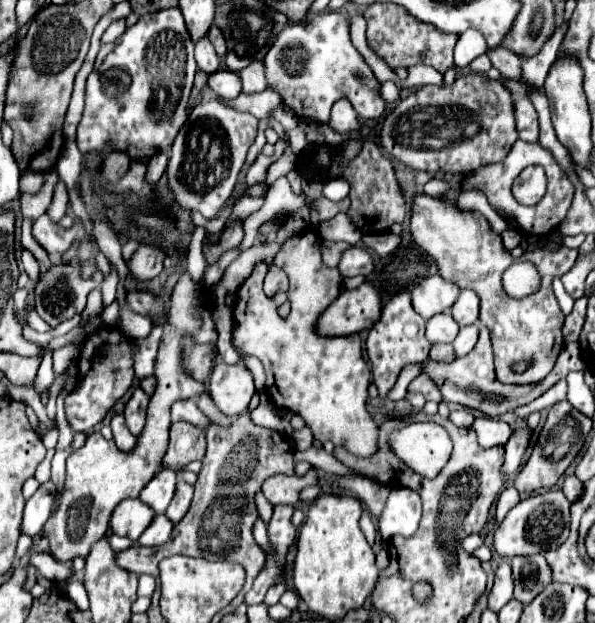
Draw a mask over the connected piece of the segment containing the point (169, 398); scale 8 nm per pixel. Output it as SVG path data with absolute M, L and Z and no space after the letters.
M188 272L180 276L174 286L170 298L168 320L164 324L164 336L160 342L160 350L156 356L156 372L158 378L156 392L150 400L148 422L138 438L138 444L132 452L122 452L116 448L112 440L104 440L100 432L92 432L86 444L72 452L66 460L66 484L58 500L58 508L52 512L44 530L46 538L50 538L50 552L58 562L70 562L72 558L86 558L90 546L102 538L108 530L110 514L118 506L120 500L136 498L140 490L154 478L154 474L162 468L162 458L168 446L168 428L170 428L170 406L182 398L196 398L204 392L204 384L196 382L182 370L182 352L184 338L190 336L196 344L214 344L218 334L212 320L212 298L206 290L202 290L202 280L196 284L190 280Z

